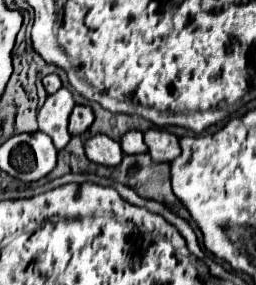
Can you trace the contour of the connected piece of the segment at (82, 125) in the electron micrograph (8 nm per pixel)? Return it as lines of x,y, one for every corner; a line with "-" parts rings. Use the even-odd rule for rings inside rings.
75,106
69,118
69,134
79,136
93,124
93,112
89,106

